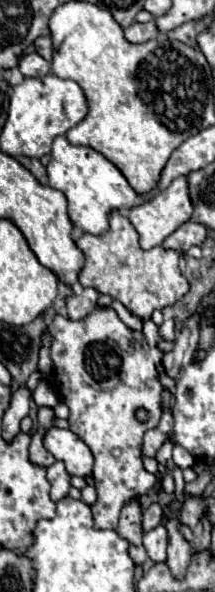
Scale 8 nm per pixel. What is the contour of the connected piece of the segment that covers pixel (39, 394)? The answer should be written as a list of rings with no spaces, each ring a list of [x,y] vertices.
[[[41,381],[41,383],[37,385],[37,389],[33,391],[33,399],[35,399],[35,403],[37,403],[39,407],[43,407],[43,405],[55,407],[55,405],[59,403],[57,393],[47,385],[47,381]]]

